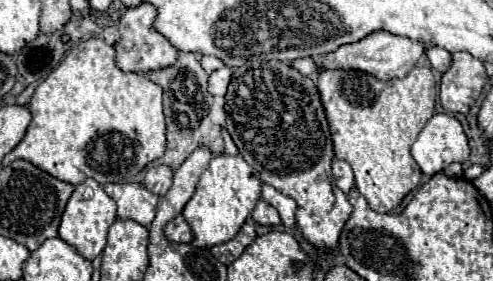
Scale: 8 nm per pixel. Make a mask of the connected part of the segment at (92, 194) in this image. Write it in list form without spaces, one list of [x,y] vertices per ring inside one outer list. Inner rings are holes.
[[[86,179],[76,187],[72,197],[68,199],[68,205],[62,213],[62,221],[58,227],[58,237],[72,245],[78,255],[92,261],[96,255],[102,253],[106,245],[108,227],[116,221],[116,203],[102,191],[102,187],[94,179]]]

